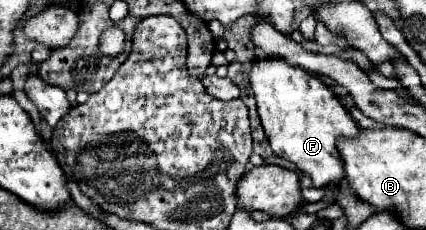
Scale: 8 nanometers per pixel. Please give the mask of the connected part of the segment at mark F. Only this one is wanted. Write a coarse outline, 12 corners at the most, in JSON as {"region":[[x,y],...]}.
{"region":[[257,58],[249,80],[271,150],[315,186],[345,174],[359,128],[321,78]]}

